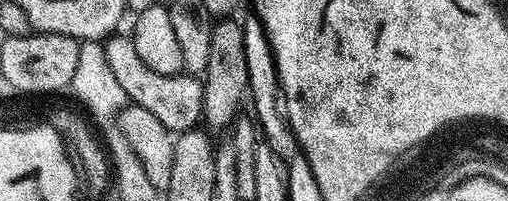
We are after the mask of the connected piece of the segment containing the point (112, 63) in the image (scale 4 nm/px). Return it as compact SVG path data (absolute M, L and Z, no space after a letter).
M118 36L105 38L104 48L108 67L112 67L112 75L126 92L127 98L133 104L144 107L144 111L152 111L152 115L156 115L156 119L160 119L160 123L164 123L164 127L168 127L175 134L195 128L203 120L203 82L194 75L156 75L156 71L152 71L152 67L145 65L140 55L136 55L133 40L129 36Z

